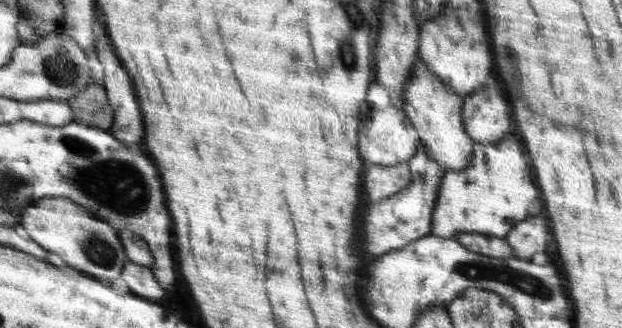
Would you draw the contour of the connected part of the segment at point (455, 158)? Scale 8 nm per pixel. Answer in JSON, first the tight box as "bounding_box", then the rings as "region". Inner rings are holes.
{"bounding_box":[403,57,475,172],"region":[[[419,57],[405,85],[403,110],[418,133],[421,145],[446,172],[464,169],[471,163],[475,141],[466,134],[461,114],[464,97],[454,93]]]}

